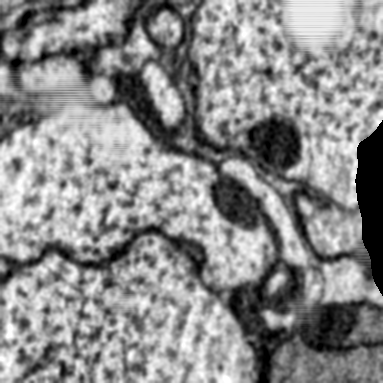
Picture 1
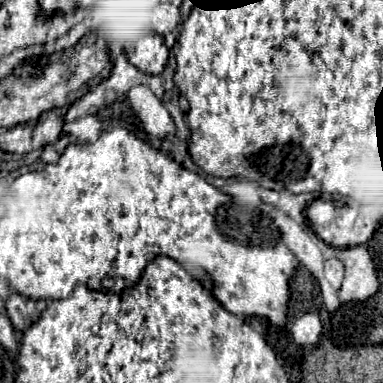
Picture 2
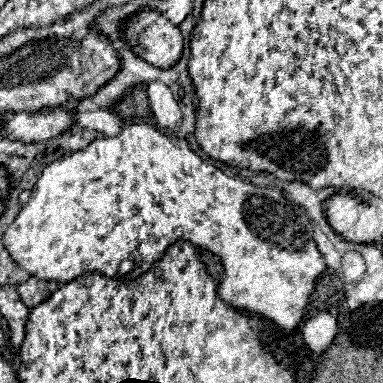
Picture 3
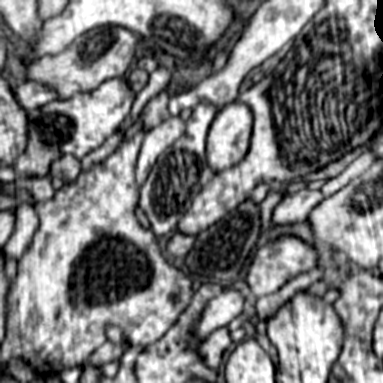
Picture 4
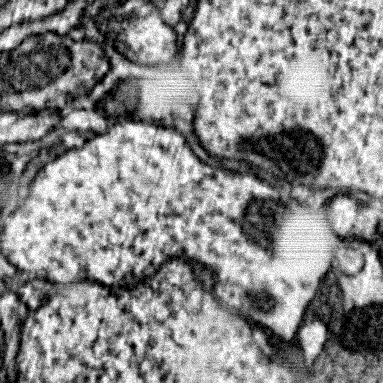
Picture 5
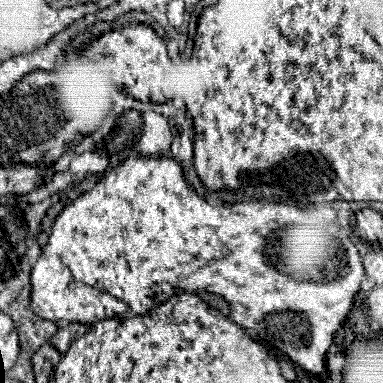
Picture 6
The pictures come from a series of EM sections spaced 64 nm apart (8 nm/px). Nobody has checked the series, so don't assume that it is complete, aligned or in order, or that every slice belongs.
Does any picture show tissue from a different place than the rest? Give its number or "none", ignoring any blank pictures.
4

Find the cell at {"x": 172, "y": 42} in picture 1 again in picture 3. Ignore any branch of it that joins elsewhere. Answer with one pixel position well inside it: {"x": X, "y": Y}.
{"x": 165, "y": 44}

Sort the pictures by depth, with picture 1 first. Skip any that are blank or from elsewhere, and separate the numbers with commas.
1, 2, 3, 5, 6

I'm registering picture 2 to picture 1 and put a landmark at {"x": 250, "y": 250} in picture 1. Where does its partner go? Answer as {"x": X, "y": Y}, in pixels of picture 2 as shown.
{"x": 258, "y": 261}

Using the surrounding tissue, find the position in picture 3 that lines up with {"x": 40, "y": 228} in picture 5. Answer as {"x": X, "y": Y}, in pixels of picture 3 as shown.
{"x": 44, "y": 228}

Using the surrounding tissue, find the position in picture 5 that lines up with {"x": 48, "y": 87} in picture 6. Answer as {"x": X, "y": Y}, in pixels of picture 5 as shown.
{"x": 48, "y": 46}

